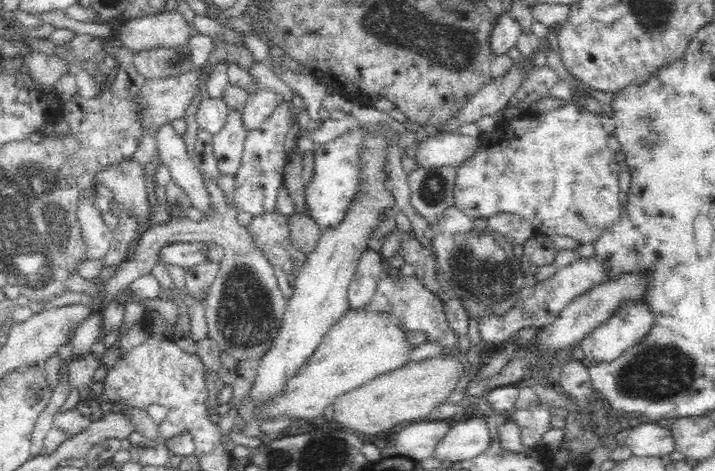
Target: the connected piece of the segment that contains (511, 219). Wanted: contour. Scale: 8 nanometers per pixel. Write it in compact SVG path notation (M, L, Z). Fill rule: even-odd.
M499 213L487 219L487 229L504 236L506 242L514 245L524 245L533 235L534 228L522 216L509 213Z

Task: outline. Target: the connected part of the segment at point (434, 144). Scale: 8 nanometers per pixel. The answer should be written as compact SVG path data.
M459 133L426 137L415 145L414 159L425 170L438 167L457 170L478 150L480 143L479 137L464 136Z

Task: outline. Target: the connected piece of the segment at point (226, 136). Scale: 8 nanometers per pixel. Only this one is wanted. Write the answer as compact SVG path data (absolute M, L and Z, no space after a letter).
M228 108L224 126L213 135L213 153L221 174L232 176L238 170L247 132L243 108Z

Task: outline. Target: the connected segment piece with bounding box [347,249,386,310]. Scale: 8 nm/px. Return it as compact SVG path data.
M369 249L362 254L347 292L350 309L363 308L366 302L370 302L375 294L384 260L386 259L376 250Z

